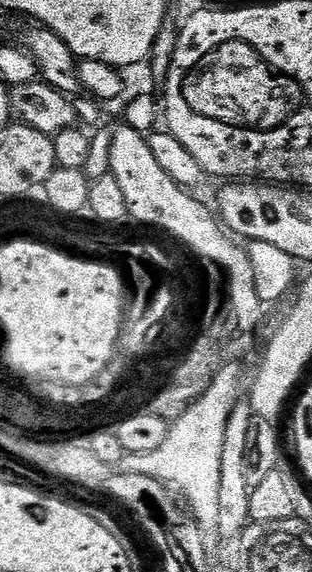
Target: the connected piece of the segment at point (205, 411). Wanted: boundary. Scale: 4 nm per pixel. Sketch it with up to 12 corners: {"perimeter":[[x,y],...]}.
{"perimeter":[[226,365],[170,423],[120,464],[176,483],[210,549],[220,543],[220,453],[239,402]]}

